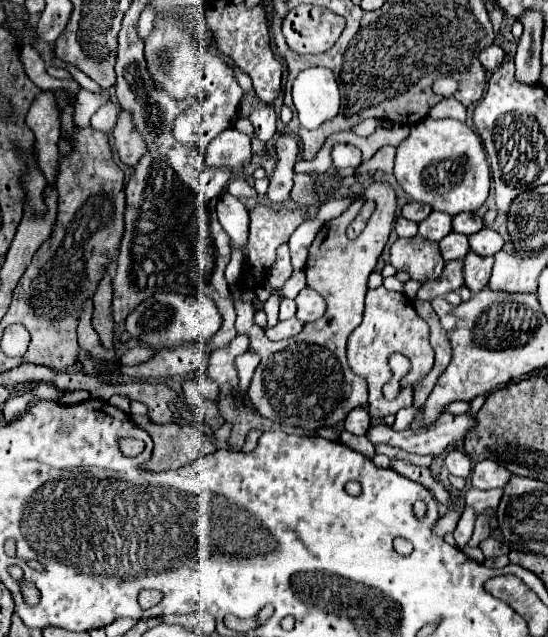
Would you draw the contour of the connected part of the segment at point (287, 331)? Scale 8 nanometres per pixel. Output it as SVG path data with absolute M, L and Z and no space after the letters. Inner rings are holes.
M296 317L292 319L286 319L286 321L280 321L276 327L270 327L266 329L266 337L272 339L272 341L278 341L278 339L286 339L286 337L292 337L292 335L298 335L302 331L304 323L300 323Z

